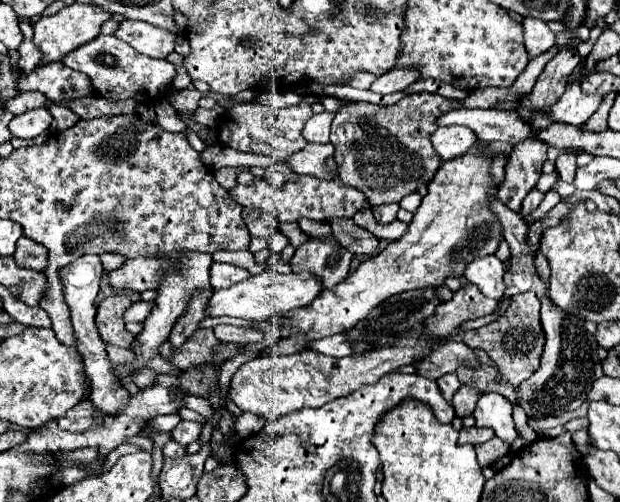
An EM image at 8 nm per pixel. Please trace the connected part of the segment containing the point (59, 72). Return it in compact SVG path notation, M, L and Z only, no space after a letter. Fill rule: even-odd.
M48 63L36 69L34 73L26 75L22 73L20 91L40 91L44 93L50 101L60 101L60 99L76 99L76 97L86 97L92 91L92 85L88 83L88 75L78 73L64 63Z

